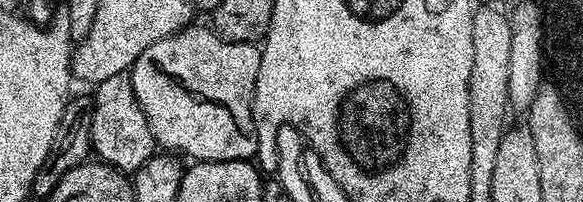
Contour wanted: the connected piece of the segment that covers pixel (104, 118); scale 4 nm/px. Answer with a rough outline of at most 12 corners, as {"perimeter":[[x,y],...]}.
{"perimeter":[[126,73],[97,82],[92,149],[130,175],[156,153]]}

